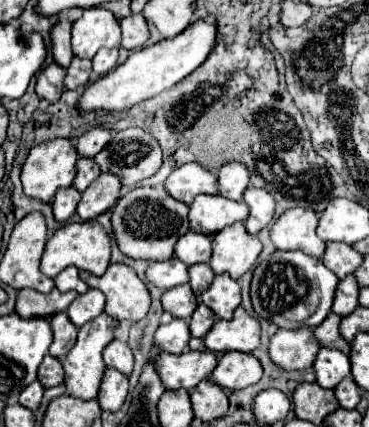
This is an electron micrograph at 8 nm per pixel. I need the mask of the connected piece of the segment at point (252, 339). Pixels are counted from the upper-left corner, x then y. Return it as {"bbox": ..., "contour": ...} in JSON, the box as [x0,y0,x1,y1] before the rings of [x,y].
{"bbox":[203,306,261,352],"contour":[[[239,306],[233,320],[217,320],[213,330],[209,330],[203,338],[203,342],[213,352],[253,352],[261,344],[261,324],[255,316],[247,314]]]}

